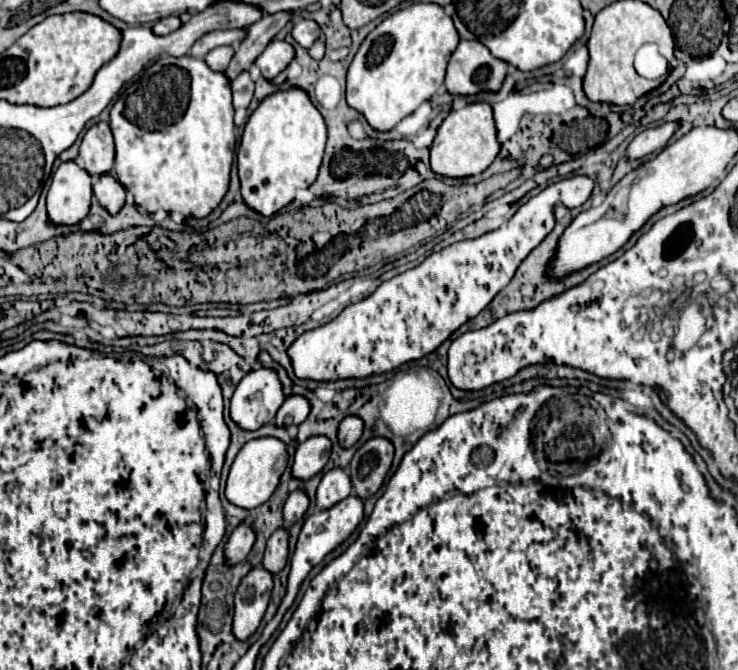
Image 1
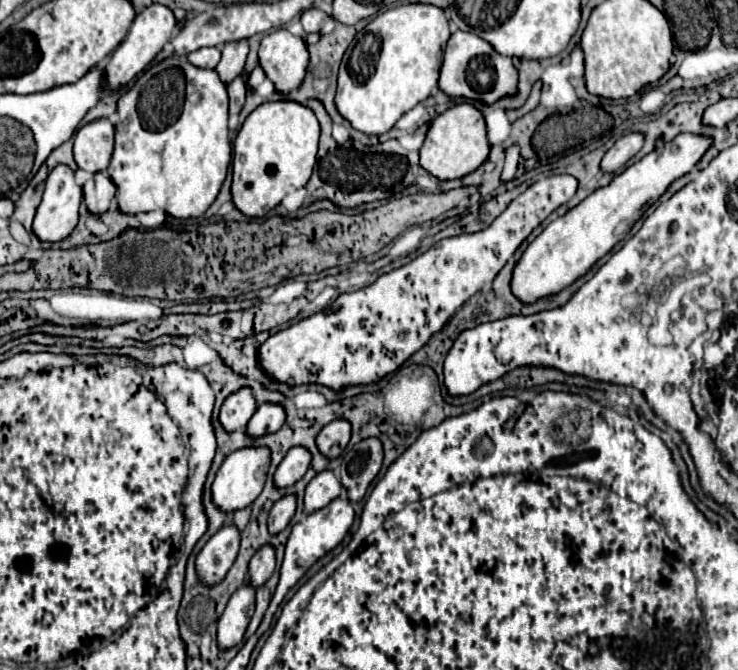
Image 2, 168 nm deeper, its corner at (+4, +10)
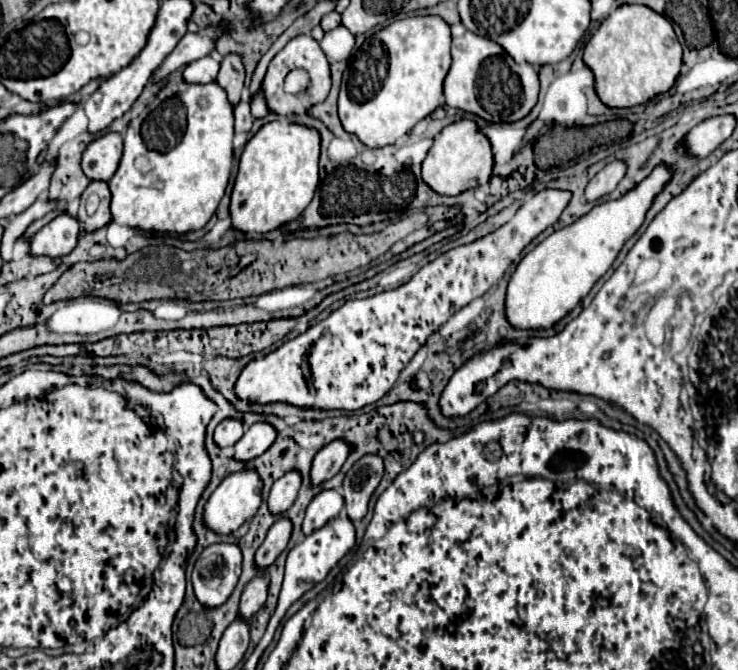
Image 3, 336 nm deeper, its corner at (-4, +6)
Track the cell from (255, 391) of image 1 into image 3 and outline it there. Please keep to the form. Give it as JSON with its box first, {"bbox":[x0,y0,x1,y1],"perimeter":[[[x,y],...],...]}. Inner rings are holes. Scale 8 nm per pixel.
{"bbox":[213,419,245,449],"perimeter":[[[225,419],[225,421],[221,421],[215,427],[213,441],[215,441],[215,445],[219,445],[219,449],[225,449],[225,447],[235,445],[241,439],[243,431],[245,431],[245,427],[243,427],[241,421],[237,421],[237,419]]]}

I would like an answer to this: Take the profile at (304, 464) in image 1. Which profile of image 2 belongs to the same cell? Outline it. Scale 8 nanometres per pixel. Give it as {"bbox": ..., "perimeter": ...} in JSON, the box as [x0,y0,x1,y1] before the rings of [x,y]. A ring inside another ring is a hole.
{"bbox":[275,447,311,487],"perimeter":[[[303,447],[289,449],[285,459],[281,461],[281,465],[275,471],[275,485],[289,487],[289,485],[297,483],[307,473],[309,465],[311,465],[311,451],[309,449],[303,449]]]}

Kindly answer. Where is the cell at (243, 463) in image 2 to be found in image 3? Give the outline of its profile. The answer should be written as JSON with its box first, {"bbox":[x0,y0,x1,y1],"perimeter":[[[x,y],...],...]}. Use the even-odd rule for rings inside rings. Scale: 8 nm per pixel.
{"bbox":[203,471,261,535],"perimeter":[[[241,471],[225,477],[209,497],[203,511],[203,525],[219,535],[235,533],[245,521],[251,521],[261,505],[261,479],[255,471]]]}

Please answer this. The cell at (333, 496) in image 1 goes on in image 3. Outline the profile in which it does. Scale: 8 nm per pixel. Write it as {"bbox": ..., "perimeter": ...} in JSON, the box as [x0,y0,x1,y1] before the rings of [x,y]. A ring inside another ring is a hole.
{"bbox":[303,491,343,535],"perimeter":[[[321,491],[307,507],[305,513],[305,521],[303,521],[303,535],[313,533],[315,529],[321,529],[323,525],[327,525],[327,521],[335,519],[341,511],[343,511],[343,497],[335,491]]]}

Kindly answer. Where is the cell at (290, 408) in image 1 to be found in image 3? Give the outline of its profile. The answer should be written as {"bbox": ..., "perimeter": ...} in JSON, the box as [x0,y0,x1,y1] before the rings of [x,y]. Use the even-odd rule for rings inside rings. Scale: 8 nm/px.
{"bbox":[233,423,275,461],"perimeter":[[[255,423],[243,433],[243,437],[235,443],[235,453],[233,459],[237,461],[249,461],[265,453],[271,443],[275,441],[275,429],[269,423]]]}

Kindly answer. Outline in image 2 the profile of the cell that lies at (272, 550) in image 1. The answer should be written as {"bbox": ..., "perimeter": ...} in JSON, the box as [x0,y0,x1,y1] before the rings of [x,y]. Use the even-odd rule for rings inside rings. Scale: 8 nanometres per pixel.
{"bbox":[249,543,275,587],"perimeter":[[[267,543],[253,555],[249,563],[249,583],[253,587],[261,587],[271,577],[273,569],[275,569],[275,547]]]}

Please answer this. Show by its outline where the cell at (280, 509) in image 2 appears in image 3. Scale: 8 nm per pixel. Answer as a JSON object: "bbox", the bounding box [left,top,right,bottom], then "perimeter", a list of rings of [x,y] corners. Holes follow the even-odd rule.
{"bbox":[255,517,291,569],"perimeter":[[[279,517],[273,527],[269,529],[265,541],[261,543],[261,547],[255,553],[255,565],[259,569],[267,569],[269,565],[275,563],[275,559],[279,557],[279,553],[287,547],[291,537],[291,521],[285,517]]]}

